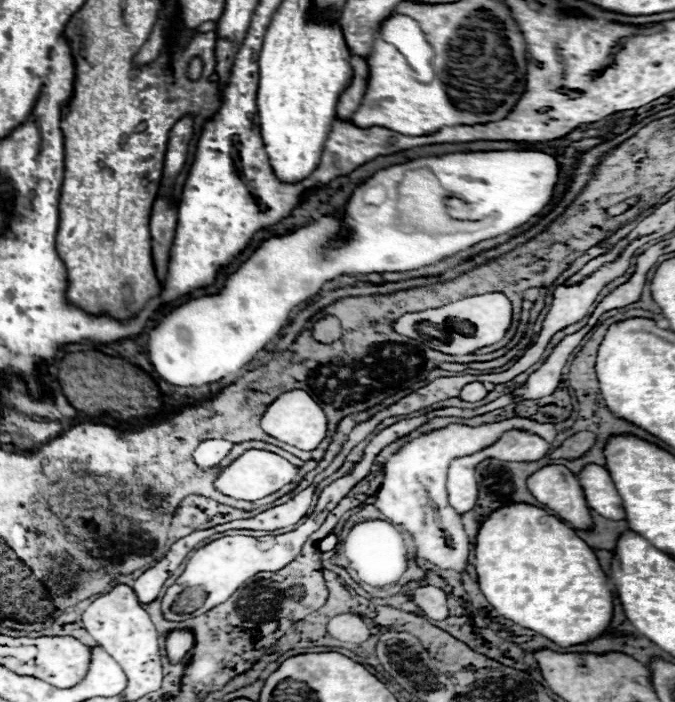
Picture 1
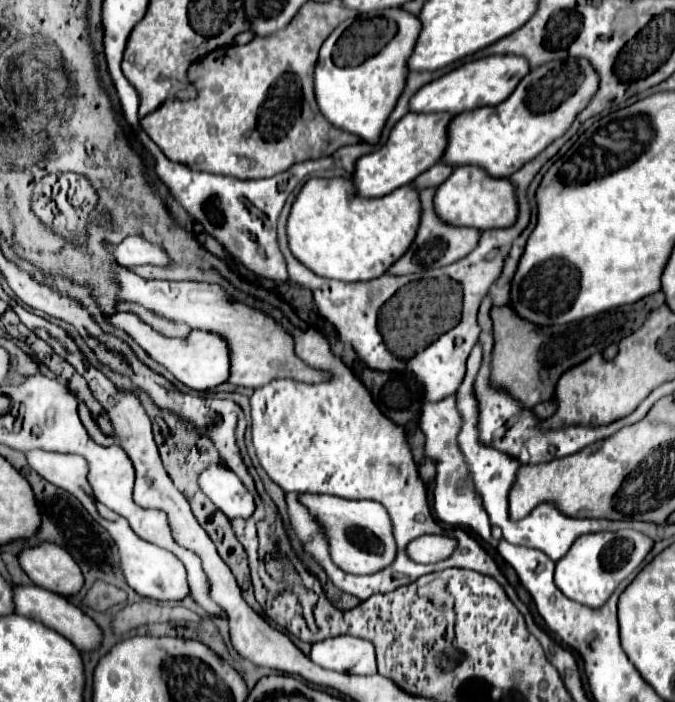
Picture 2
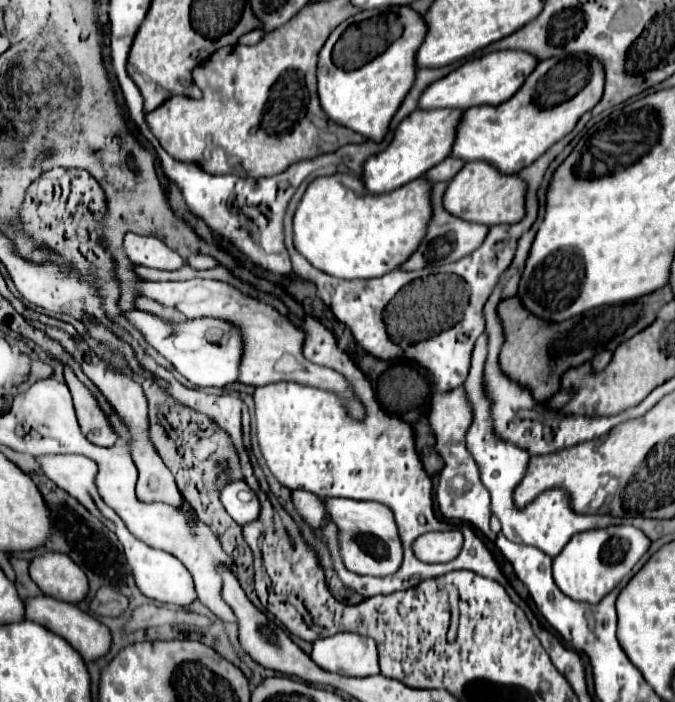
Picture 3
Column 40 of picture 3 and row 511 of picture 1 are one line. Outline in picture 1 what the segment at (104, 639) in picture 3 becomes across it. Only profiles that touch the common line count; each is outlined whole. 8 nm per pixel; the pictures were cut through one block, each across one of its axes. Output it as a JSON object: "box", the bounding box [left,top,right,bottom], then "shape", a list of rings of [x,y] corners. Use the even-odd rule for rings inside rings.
{"box":[578,464,624,520],"shape":[[[590,464],[578,476],[588,506],[608,520],[624,520],[624,504],[606,468]]]}

